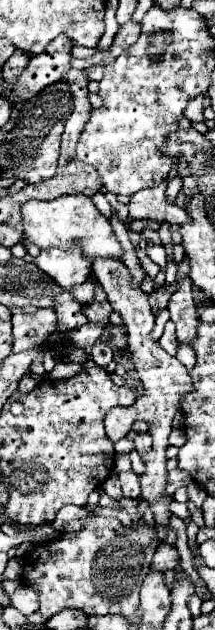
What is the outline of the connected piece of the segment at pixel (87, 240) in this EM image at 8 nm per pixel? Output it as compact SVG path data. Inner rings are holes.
M73 194L73 196L63 196L55 200L31 200L25 202L23 208L23 236L29 238L33 244L39 248L49 248L57 246L61 250L69 250L73 242L81 246L81 252L85 258L95 260L95 258L123 258L123 248L117 242L109 218L99 214L95 204L91 202L89 196L83 194Z

